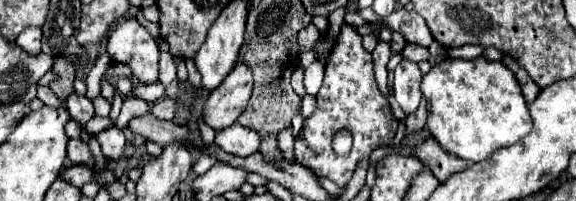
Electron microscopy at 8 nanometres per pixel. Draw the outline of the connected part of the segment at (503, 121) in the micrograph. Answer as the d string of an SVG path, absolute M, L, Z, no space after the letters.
M484 56L472 60L446 58L422 78L422 94L428 100L428 130L440 146L466 160L488 160L496 150L522 140L532 130L532 118L520 84L502 62Z

